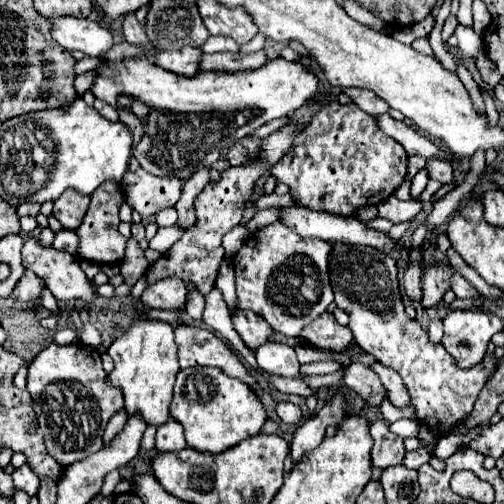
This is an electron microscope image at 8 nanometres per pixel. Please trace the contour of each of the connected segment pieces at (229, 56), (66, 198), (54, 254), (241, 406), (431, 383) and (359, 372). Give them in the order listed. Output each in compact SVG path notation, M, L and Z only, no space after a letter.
M265 50L255 54L241 54L241 52L217 52L217 54L203 54L201 68L213 72L241 72L241 70L257 70L267 62Z
M65 190L57 200L55 200L55 210L53 216L67 228L67 230L77 230L81 224L85 212L89 206L89 196L83 196L75 190Z
M29 238L25 244L23 244L23 252L21 252L21 258L23 258L23 266L33 270L39 278L43 278L45 286L53 292L53 296L59 300L59 302L73 302L73 300L81 300L85 304L91 304L97 296L97 292L93 290L93 282L87 280L85 272L81 270L79 266L79 258L73 256L73 254L67 254L67 252L59 252L55 248L43 248L35 238Z
M207 366L179 370L171 402L171 418L185 428L187 446L205 454L221 454L245 438L259 434L267 420L263 404L241 380L219 372L219 368Z
M335 242L329 254L329 278L337 308L345 310L349 316L349 330L353 332L355 342L403 378L419 420L427 424L435 436L441 438L451 434L455 424L471 412L483 390L487 374L491 372L489 366L495 366L495 346L489 344L487 356L479 366L469 368L467 372L455 368L455 362L447 356L445 348L441 344L431 344L427 332L415 320L407 318L399 294L397 266L387 252L371 246L345 246Z
M349 364L345 368L343 382L353 392L357 392L367 402L367 406L379 408L383 404L383 400L387 398L387 390L383 388L379 376L365 364Z

